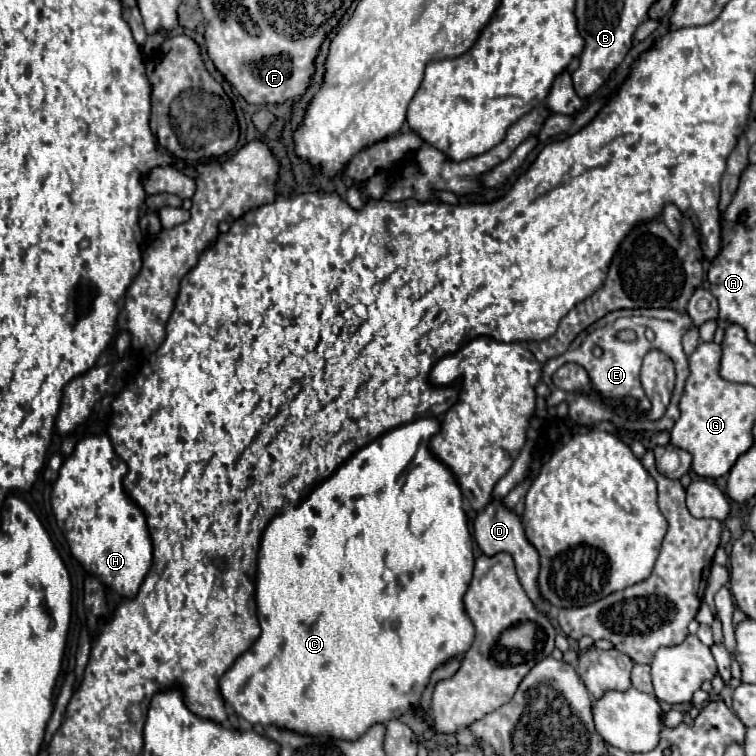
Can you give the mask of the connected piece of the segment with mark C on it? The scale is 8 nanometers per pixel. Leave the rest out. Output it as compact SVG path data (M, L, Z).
M421 418L413 424L385 432L385 436L373 440L365 448L357 450L349 460L345 460L345 464L341 464L341 468L337 468L337 472L329 480L319 484L299 506L277 514L265 528L259 548L255 592L261 636L245 654L235 660L235 664L219 680L219 688L225 700L235 708L239 716L243 716L253 726L281 724L281 728L293 728L295 732L313 732L337 736L341 740L357 740L357 736L365 734L365 728L387 722L391 718L399 718L401 714L409 712L419 702L431 672L455 654L463 654L469 650L475 628L465 612L463 596L473 576L475 558L471 548L471 534L467 528L467 516L463 510L461 488L455 482L453 472L429 450L429 440L439 432L439 428L441 422L437 418Z

